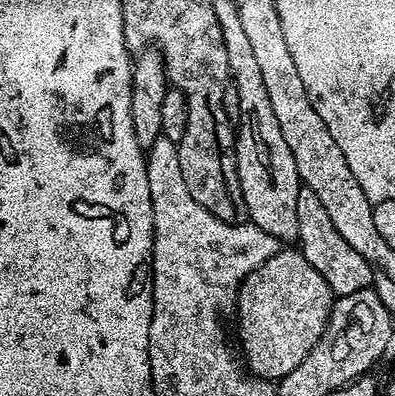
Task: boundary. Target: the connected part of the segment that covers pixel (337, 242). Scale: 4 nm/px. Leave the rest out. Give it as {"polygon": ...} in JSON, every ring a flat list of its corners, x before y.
{"polygon":[[301,186,298,193,298,249,306,257,306,261,310,261,310,265,314,265,318,273,322,273,326,285,330,285,333,296,367,291,373,286,372,267,366,261,366,257,362,257,362,253,357,253,342,238,342,233,334,229,322,201,318,201,314,189,306,186]]}

